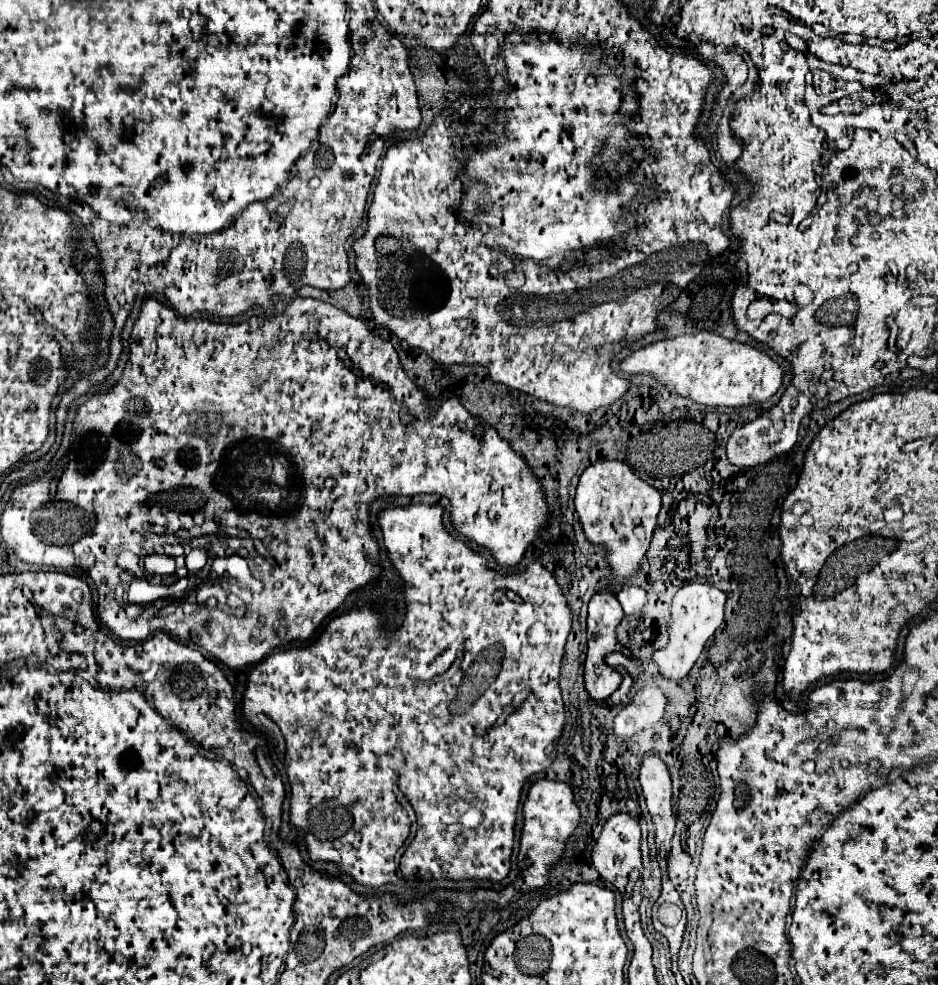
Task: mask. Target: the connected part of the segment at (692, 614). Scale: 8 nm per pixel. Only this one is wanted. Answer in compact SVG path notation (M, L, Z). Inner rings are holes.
M696 581L687 582L675 594L672 600L669 643L663 650L653 654L653 664L657 666L657 674L667 680L681 680L689 674L695 666L697 658L701 656L707 640L715 634L715 630L723 622L723 608L725 608L725 594L708 583Z

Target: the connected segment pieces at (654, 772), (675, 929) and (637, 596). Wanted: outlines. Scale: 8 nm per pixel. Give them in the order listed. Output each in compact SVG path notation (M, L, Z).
M645 756L639 770L639 782L647 802L647 810L655 824L655 842L659 860L667 860L675 830L675 814L671 804L671 778L667 766L657 756Z
M681 916L681 920L679 920L675 926L665 926L663 922L657 922L657 918L655 918L653 926L655 926L655 930L659 930L659 932L667 938L667 942L669 942L669 946L671 946L671 952L677 954L679 948L681 948L683 932L685 932L685 916Z
M623 586L615 598L619 600L625 614L637 614L645 604L645 590L639 586Z

